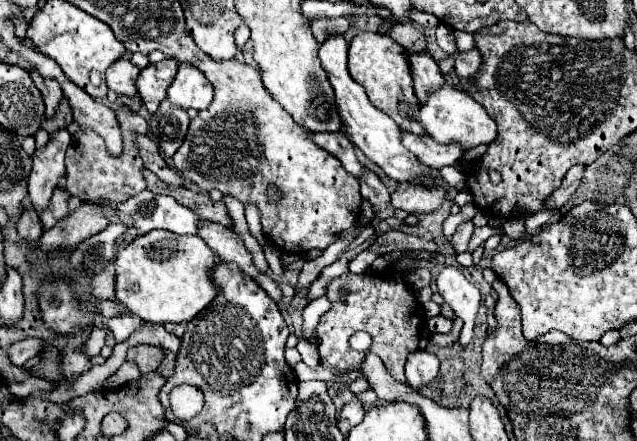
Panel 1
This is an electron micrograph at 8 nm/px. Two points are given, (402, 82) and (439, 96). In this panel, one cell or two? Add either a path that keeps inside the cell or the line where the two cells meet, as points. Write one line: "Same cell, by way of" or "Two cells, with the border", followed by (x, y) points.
Two cells, with the border (418, 105), (417, 108), (411, 108), (410, 114), (424, 128), (426, 134)

